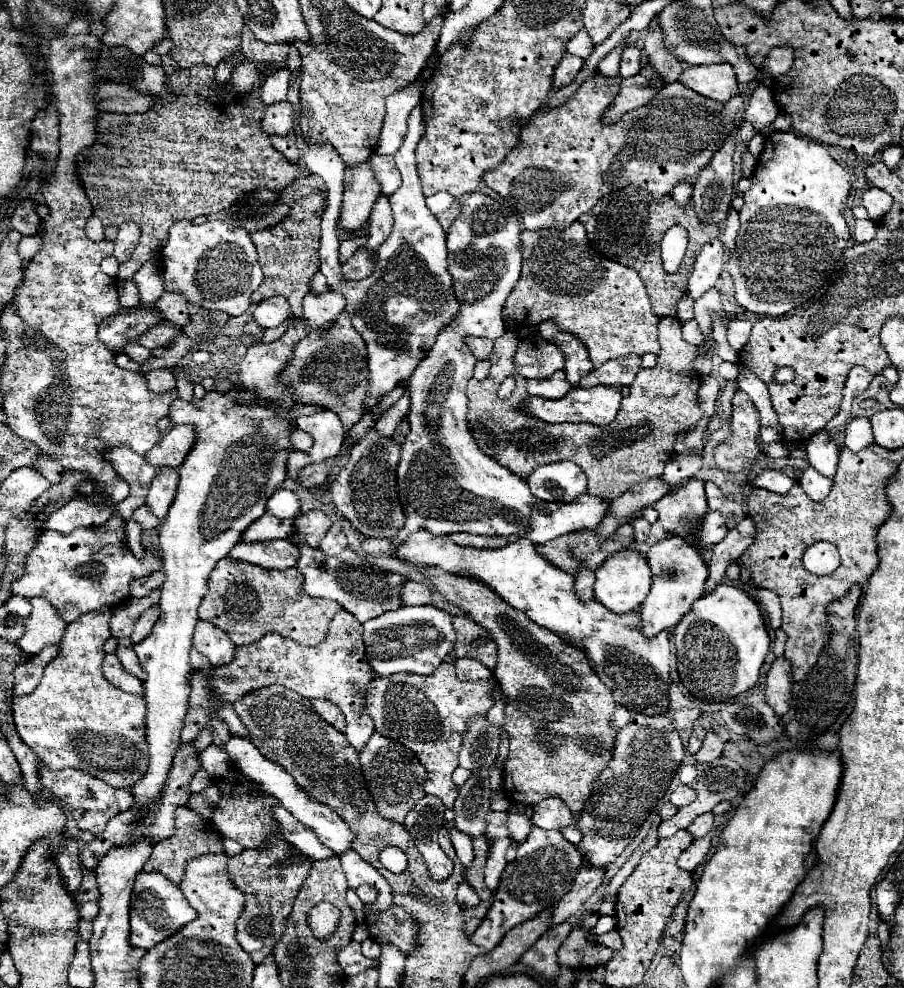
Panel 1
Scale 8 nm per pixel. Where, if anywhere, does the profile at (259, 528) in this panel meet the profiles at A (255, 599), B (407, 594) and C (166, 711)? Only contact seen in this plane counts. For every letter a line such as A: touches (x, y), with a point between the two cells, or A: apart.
A: apart
B: apart
C: touches (249, 525)

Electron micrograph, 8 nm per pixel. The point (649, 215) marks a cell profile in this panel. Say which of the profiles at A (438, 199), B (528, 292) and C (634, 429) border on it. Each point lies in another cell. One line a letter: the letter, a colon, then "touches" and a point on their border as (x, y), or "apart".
A: apart
B: touches (621, 264)
C: touches (667, 316)

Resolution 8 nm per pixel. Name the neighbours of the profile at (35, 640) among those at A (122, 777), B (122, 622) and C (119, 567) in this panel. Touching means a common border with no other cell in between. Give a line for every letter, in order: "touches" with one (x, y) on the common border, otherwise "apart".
A: touches (63, 634)
B: apart
C: touches (51, 606)

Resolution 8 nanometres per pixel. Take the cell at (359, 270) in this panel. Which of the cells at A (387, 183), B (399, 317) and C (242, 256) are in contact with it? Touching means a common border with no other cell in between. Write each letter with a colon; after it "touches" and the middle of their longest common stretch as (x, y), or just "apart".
A: apart
B: touches (362, 278)
C: apart

